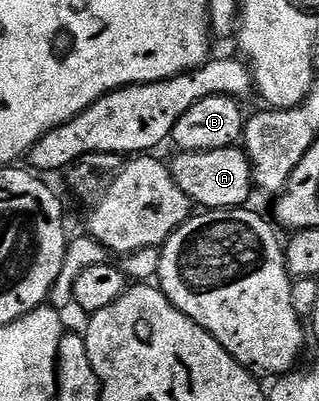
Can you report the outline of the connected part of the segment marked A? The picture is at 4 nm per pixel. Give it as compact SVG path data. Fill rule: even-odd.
M228 146L227 148L219 148L218 150L208 150L207 152L181 152L176 155L178 158L174 162L168 163L169 171L173 174L175 184L179 184L179 188L183 188L183 192L187 192L187 196L198 207L205 210L236 210L244 207L245 202L249 198L249 193L254 193L255 183L253 181L253 165L249 162L249 155L244 149L237 146Z

